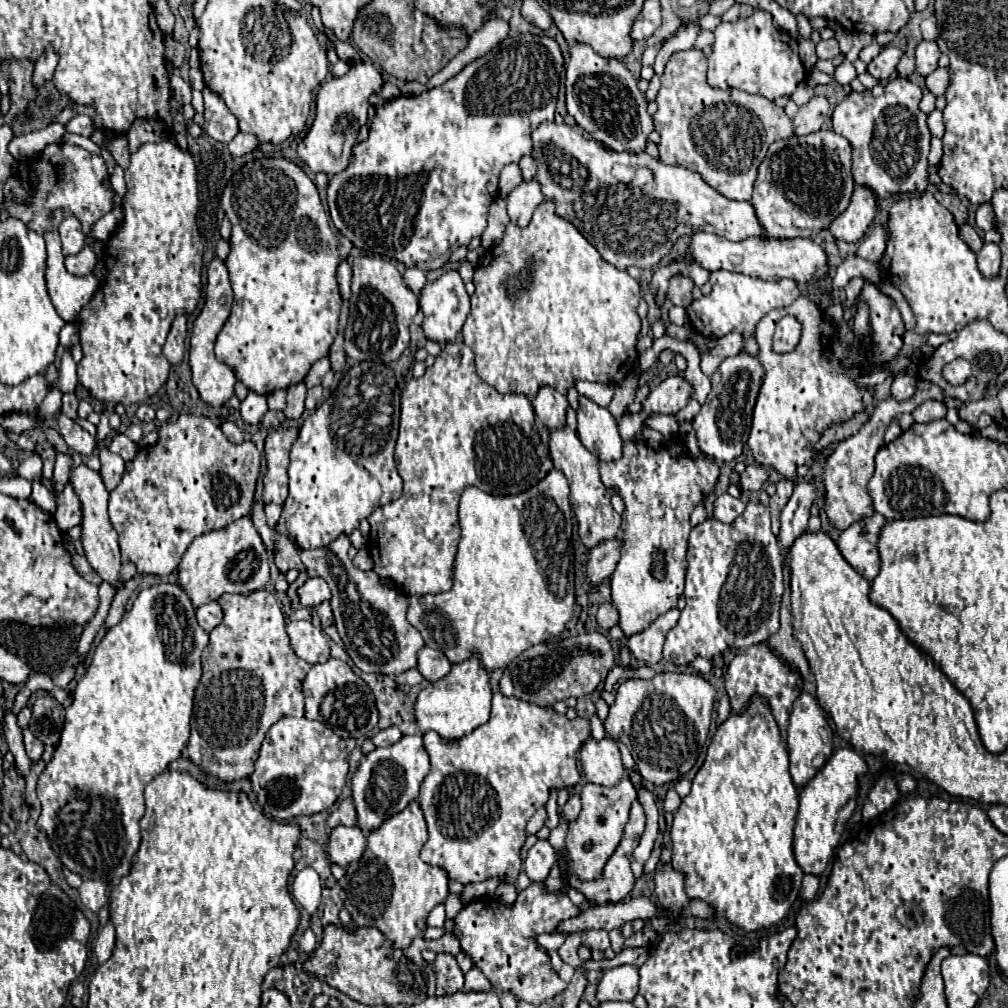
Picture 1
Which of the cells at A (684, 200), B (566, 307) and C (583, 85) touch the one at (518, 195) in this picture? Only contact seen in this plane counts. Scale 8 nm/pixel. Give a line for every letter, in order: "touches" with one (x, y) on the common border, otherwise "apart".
A: touches (541, 190)
B: touches (529, 220)
C: apart

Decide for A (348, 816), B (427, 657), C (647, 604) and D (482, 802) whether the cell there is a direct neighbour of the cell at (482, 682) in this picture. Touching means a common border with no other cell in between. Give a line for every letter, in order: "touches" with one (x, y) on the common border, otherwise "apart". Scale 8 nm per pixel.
A: apart
B: touches (440, 677)
C: apart
D: touches (469, 732)

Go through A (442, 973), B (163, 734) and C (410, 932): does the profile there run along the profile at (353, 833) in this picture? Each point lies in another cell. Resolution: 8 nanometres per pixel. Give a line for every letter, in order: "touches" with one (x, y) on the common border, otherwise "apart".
A: apart
B: apart
C: touches (362, 853)

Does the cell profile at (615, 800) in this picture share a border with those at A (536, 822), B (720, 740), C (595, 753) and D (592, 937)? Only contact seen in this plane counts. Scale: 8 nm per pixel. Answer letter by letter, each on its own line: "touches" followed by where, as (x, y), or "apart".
A: apart
B: apart
C: touches (604, 785)
D: apart

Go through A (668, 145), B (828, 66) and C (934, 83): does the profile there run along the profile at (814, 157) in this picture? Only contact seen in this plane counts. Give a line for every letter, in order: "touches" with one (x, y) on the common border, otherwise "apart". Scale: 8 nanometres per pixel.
A: touches (763, 159)
B: apart
C: apart

